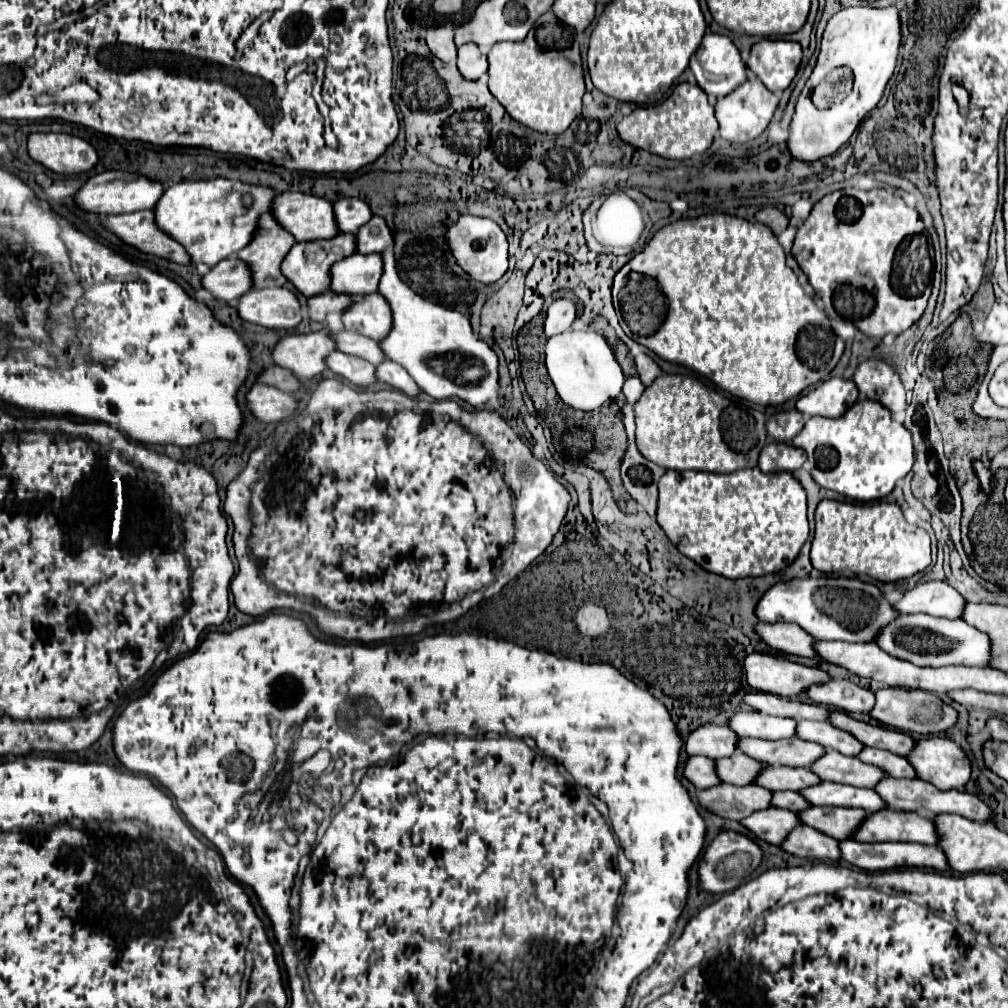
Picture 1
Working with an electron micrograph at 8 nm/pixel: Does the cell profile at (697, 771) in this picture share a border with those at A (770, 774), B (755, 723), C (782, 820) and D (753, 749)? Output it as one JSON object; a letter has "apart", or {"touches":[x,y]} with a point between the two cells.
{"A":"apart","B":"apart","C":"apart","D":"apart"}

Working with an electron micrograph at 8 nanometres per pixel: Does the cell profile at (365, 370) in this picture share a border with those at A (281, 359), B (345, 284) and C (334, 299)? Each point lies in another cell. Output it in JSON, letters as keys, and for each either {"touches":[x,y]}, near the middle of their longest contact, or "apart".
{"A":{"touches":[329,356]},"B":"apart","C":"apart"}

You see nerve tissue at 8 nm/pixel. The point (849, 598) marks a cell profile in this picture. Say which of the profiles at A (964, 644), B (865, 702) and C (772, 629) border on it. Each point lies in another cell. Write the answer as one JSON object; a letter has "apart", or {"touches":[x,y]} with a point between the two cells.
{"A":{"touches":[885,627]},"B":"apart","C":{"touches":[794,624]}}

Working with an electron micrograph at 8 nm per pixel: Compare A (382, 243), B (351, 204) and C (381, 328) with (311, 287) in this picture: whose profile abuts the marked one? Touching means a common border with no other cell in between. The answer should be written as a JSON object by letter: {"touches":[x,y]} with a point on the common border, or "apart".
{"A":{"touches":[356,242]},"B":{"touches":[348,232]},"C":"apart"}

